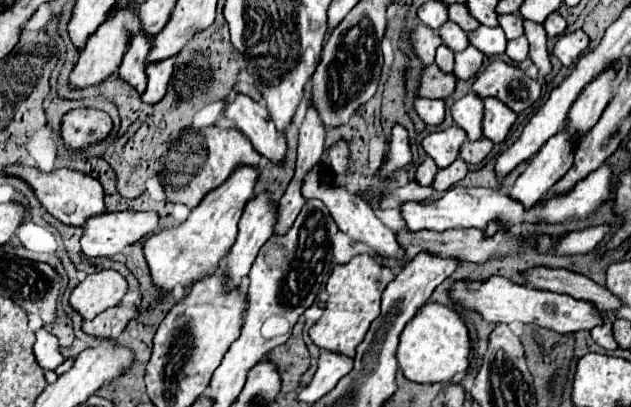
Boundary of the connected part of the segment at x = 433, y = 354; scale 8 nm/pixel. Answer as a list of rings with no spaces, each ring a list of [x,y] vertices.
[[[426,303],[414,315],[410,325],[400,335],[398,365],[410,381],[416,383],[442,383],[452,381],[456,375],[464,375],[470,367],[472,343],[466,325],[456,311],[440,303]]]

